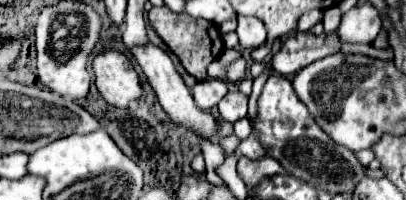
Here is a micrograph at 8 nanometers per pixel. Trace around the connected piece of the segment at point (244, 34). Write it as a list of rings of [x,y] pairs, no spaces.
[[[238,16],[236,32],[240,36],[240,46],[250,48],[250,50],[264,46],[266,38],[268,38],[264,24],[252,16]]]

